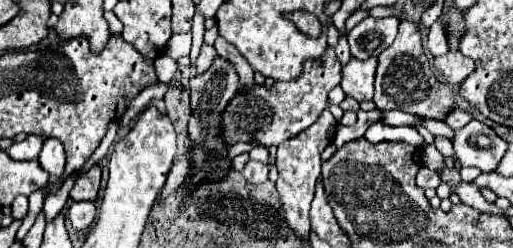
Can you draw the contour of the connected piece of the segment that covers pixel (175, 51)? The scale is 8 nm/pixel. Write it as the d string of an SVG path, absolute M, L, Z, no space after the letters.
M185 32L185 34L173 34L171 40L167 42L167 48L165 52L177 60L181 56L189 56L191 52L191 32Z

